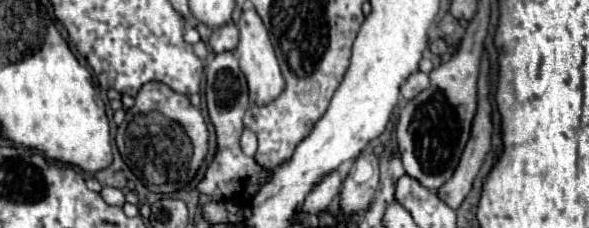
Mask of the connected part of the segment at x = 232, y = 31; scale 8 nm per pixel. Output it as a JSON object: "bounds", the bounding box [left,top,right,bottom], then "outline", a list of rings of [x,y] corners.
{"bounds":[210,23,238,53],"outline":[[[228,23],[228,25],[222,25],[218,29],[212,31],[212,37],[210,37],[210,47],[214,49],[214,53],[224,53],[224,51],[234,51],[238,47],[238,29],[234,23]]]}

